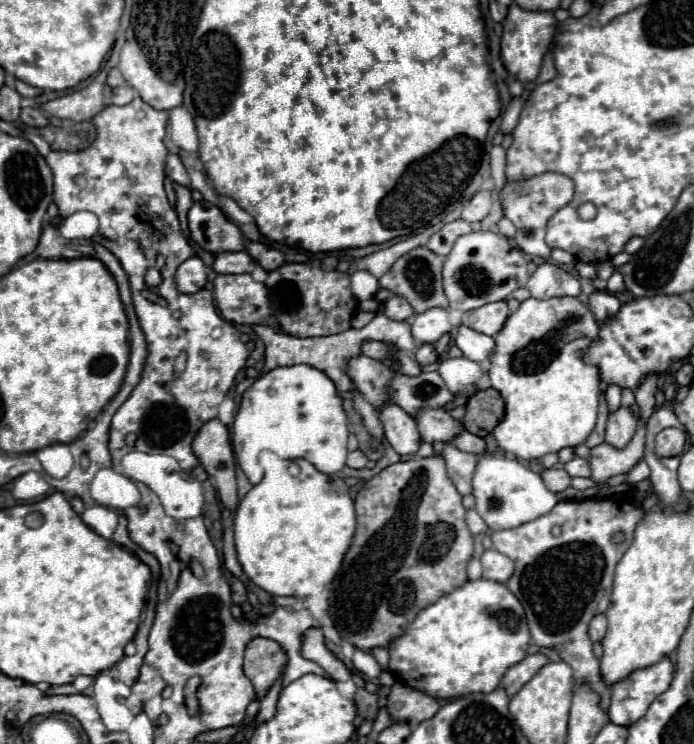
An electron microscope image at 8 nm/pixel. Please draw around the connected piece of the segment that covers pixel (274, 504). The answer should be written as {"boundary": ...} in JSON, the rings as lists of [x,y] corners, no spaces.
{"boundary":[[[271,452],[259,454],[265,476],[239,502],[235,512],[235,548],[243,572],[253,584],[273,596],[309,596],[323,590],[339,572],[355,534],[355,508],[349,486],[337,474],[323,474],[307,460],[283,460]]]}

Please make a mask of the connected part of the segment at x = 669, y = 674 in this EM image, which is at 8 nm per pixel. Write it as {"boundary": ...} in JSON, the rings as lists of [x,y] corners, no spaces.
{"boundary":[[[669,658],[633,672],[623,682],[613,684],[609,720],[619,726],[631,726],[649,708],[649,704],[663,694],[673,680],[673,664]]]}

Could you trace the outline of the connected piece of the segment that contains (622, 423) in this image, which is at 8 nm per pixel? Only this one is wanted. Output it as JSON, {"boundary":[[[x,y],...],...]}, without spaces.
{"boundary":[[[619,406],[617,410],[609,412],[605,442],[613,444],[615,448],[623,448],[633,438],[635,428],[637,428],[637,418],[633,416],[633,412],[625,406]]]}

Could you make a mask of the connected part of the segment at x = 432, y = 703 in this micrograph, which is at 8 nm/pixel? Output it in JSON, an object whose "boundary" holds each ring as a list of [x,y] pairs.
{"boundary":[[[395,682],[389,694],[387,708],[395,720],[415,726],[423,720],[433,718],[439,710],[439,702],[429,694],[423,694],[421,690],[415,690],[403,682]]]}

